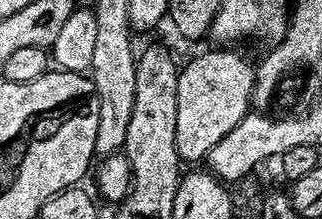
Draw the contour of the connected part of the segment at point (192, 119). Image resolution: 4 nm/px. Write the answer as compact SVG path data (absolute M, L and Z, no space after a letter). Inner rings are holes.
M235 49L207 51L182 64L177 81L177 153L180 160L195 165L252 110L251 94L255 84L255 67L242 59Z

